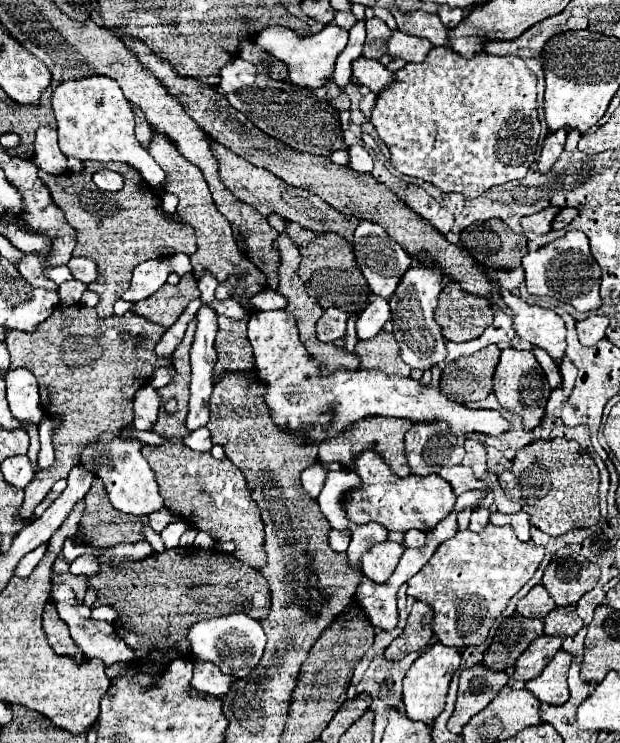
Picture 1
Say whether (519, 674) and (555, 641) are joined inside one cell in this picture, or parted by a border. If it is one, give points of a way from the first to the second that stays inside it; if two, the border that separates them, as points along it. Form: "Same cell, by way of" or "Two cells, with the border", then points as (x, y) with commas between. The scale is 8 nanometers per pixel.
Same cell, by way of (532, 667)

